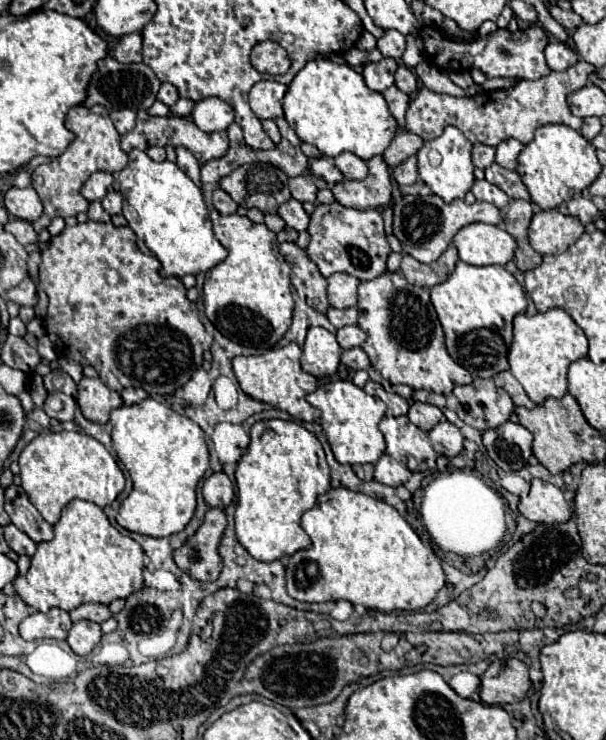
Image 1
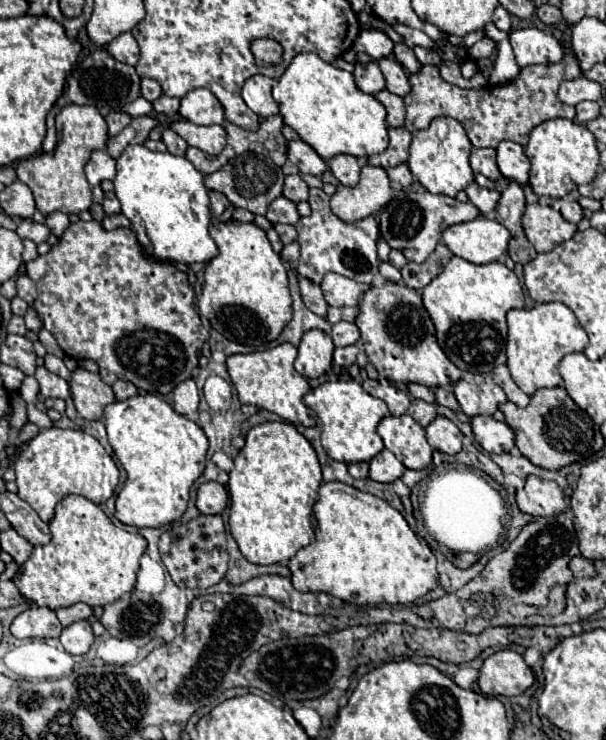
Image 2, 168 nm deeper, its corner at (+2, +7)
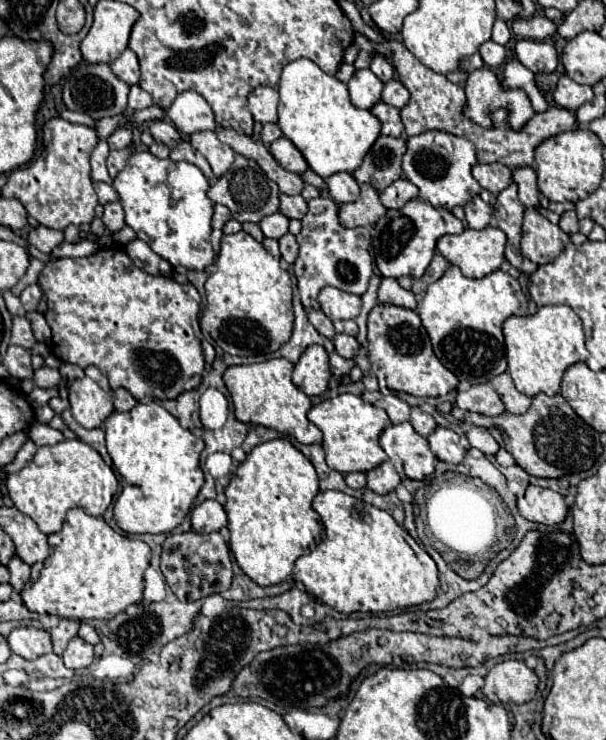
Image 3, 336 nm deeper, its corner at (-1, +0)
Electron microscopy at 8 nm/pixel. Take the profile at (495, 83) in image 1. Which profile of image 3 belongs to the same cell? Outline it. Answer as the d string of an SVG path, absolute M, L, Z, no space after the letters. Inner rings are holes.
M519 40L515 46L515 54L519 62L529 68L533 74L549 74L555 72L559 60L553 44L537 42L537 40Z

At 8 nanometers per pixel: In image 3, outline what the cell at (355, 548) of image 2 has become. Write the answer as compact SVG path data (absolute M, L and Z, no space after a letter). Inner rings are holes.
M337 490L319 492L311 508L321 516L325 540L311 554L297 558L293 574L317 600L341 614L361 608L373 614L431 602L437 596L439 574L433 558L389 512Z

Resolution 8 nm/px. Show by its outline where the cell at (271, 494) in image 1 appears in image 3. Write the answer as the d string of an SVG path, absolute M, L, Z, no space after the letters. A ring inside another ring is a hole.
M285 438L255 446L237 468L225 488L229 548L243 574L255 584L281 584L293 572L295 560L307 554L317 538L323 540L325 532L321 533L319 514L311 508L311 500L317 492L319 480L315 468L311 468L307 458Z

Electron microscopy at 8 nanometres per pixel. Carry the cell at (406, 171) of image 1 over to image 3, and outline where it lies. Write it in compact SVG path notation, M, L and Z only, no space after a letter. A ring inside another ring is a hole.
M399 178L399 180L395 180L391 186L387 186L381 194L379 194L379 198L381 198L381 204L385 206L385 208L393 208L393 210L399 210L399 208L403 208L411 198L417 198L417 188L409 182L409 180L405 180L405 178Z

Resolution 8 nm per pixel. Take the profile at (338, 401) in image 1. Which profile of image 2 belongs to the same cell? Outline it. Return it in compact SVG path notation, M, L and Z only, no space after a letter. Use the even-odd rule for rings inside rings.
M326 381L308 393L304 397L304 403L318 413L322 445L332 459L342 463L370 461L376 453L384 449L376 427L380 419L384 419L390 411L382 399L366 393L360 381Z

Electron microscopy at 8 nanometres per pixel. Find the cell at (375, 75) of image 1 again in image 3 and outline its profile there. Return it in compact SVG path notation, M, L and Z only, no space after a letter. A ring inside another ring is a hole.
M367 68L367 70L355 70L351 80L347 82L351 104L363 110L369 110L373 104L381 100L383 82Z

